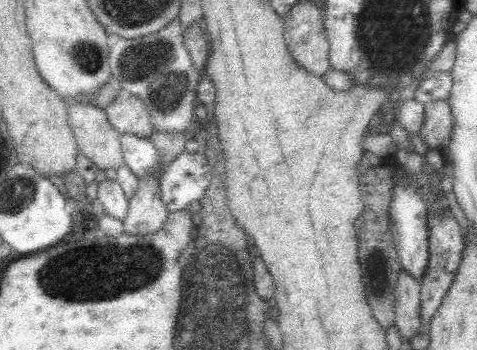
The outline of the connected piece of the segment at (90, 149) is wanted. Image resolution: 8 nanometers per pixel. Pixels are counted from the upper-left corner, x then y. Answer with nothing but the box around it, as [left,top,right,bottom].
[68,104,124,172]

